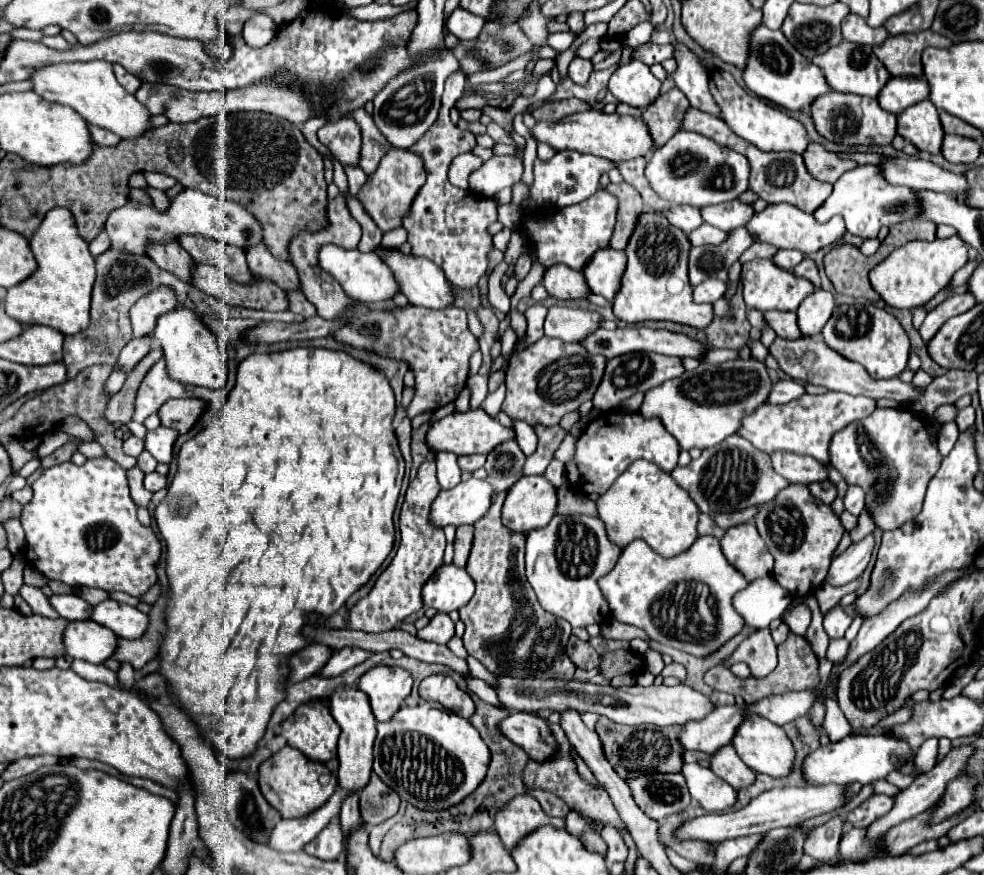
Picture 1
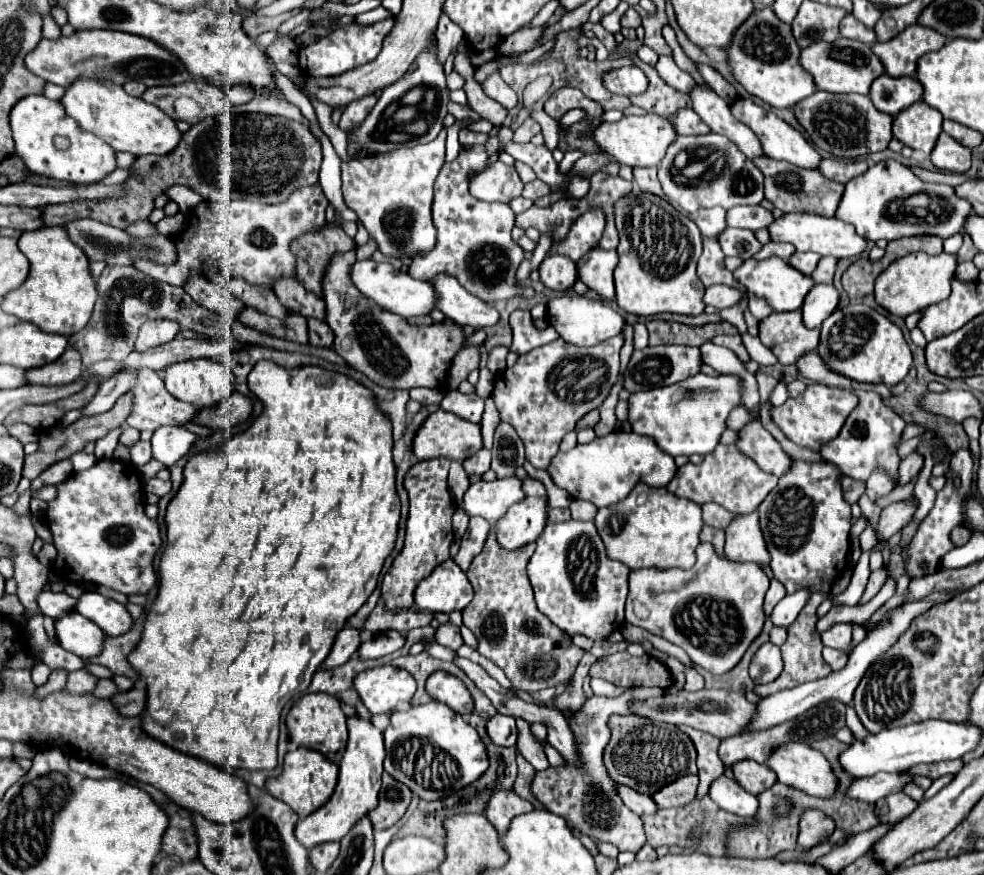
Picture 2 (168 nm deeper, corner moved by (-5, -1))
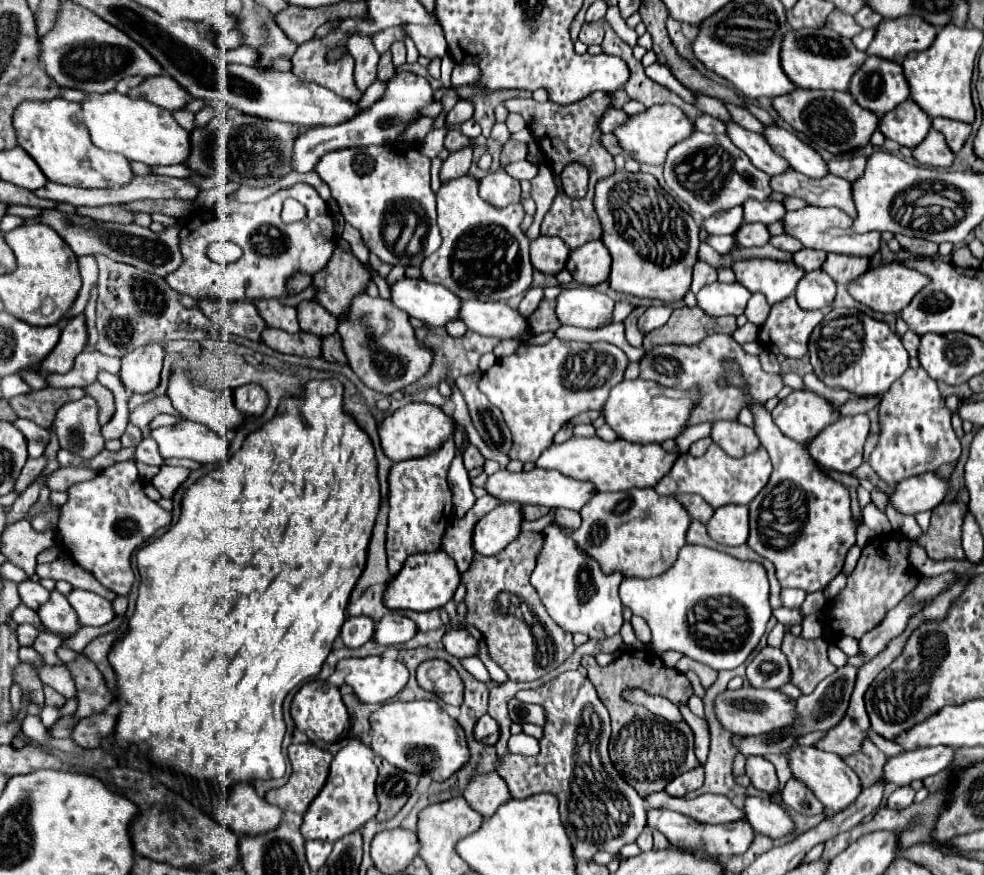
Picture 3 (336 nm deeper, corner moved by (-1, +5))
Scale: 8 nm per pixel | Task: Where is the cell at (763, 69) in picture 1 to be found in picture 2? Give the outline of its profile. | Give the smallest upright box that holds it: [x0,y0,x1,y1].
[729,8,817,108]

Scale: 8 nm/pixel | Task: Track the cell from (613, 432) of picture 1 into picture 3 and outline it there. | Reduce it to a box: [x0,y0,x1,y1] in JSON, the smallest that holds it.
[537,436,679,492]

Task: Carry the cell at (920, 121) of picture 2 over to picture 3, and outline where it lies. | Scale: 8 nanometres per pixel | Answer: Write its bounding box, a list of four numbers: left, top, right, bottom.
[879,98,931,148]

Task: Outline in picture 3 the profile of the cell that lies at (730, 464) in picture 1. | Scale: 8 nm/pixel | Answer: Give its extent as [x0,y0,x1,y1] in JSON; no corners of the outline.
[655,444,771,508]

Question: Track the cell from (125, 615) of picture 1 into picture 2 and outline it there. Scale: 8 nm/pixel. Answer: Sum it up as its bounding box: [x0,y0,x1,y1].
[75,592,133,636]

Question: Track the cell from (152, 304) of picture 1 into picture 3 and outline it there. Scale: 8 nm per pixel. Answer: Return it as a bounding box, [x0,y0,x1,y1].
[119,344,163,394]

